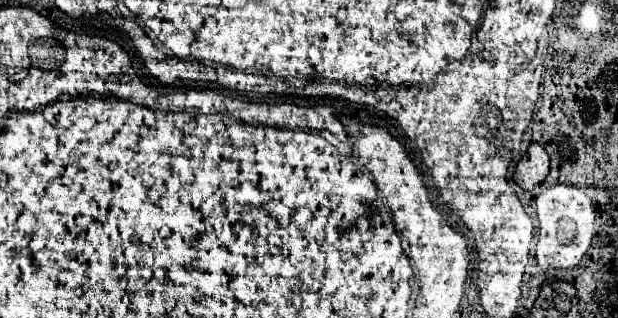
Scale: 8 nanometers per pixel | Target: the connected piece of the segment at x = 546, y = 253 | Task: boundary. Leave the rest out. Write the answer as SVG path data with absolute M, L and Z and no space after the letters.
M559 184L559 186L543 190L537 196L535 206L537 206L537 214L531 212L531 215L535 219L534 232L538 234L538 242L533 250L538 267L548 273L552 270L569 270L579 266L579 262L585 258L591 246L591 240L595 236L593 202L587 198L587 194L581 188Z

